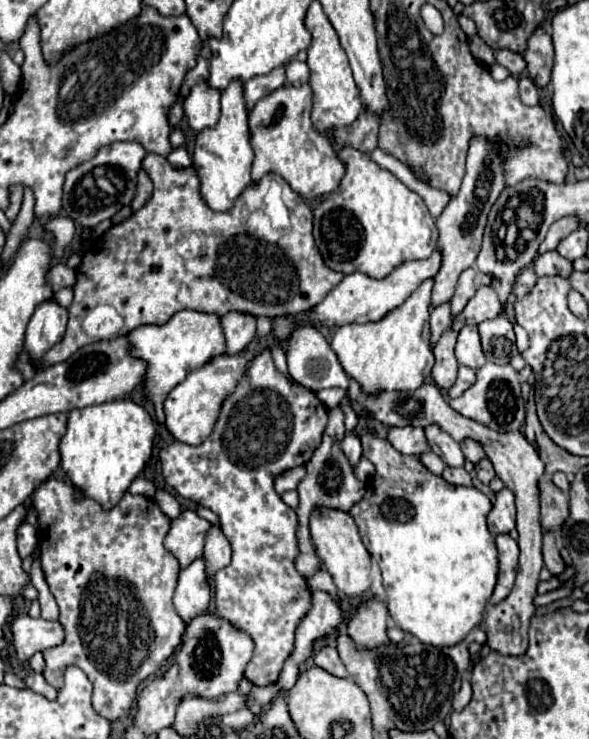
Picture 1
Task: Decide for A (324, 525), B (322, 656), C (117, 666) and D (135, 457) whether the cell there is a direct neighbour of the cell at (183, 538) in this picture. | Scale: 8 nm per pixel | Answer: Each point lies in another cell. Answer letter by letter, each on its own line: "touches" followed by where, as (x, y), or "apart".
A: apart
B: apart
C: touches (166, 547)
D: apart

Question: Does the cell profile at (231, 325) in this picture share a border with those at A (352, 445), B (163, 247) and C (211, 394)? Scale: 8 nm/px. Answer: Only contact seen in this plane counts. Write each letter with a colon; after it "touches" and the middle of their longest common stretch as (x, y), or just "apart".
A: apart
B: touches (239, 312)
C: touches (235, 354)

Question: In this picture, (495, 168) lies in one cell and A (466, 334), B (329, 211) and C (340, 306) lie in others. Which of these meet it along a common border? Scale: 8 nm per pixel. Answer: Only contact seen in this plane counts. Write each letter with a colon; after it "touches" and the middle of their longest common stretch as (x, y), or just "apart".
A: apart
B: touches (437, 232)
C: touches (440, 261)

